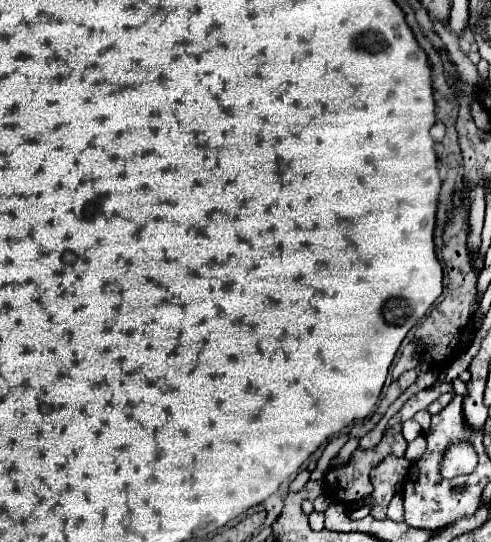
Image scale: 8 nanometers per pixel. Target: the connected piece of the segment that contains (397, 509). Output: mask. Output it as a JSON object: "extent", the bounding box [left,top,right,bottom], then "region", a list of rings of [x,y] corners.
{"extent":[387,492,403,522],"region":[[[397,492],[389,504],[389,514],[387,514],[393,522],[403,522],[403,500],[401,494]]]}

